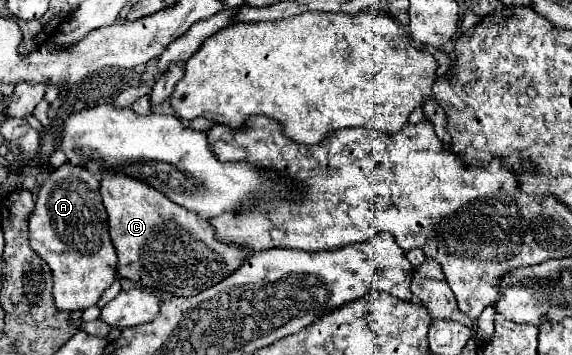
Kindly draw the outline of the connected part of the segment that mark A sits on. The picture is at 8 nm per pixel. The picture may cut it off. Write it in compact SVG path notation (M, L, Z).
M59 166L39 188L29 232L31 248L41 254L53 272L55 306L63 312L95 306L117 276L117 252L109 238L99 178L83 166Z

